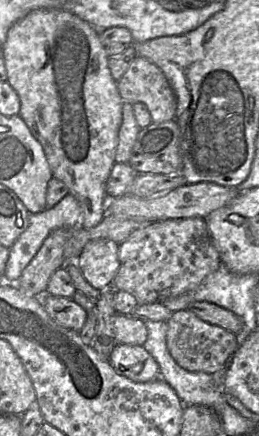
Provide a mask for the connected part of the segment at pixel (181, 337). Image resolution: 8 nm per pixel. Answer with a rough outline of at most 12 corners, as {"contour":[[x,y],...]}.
{"contour":[[190,309],[166,322],[167,349],[185,370],[215,373],[236,334]]}

